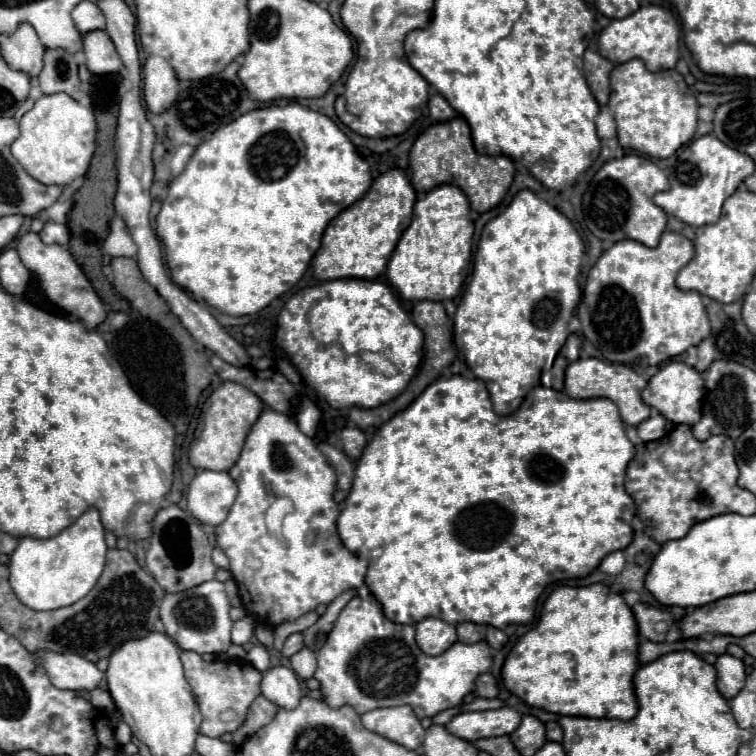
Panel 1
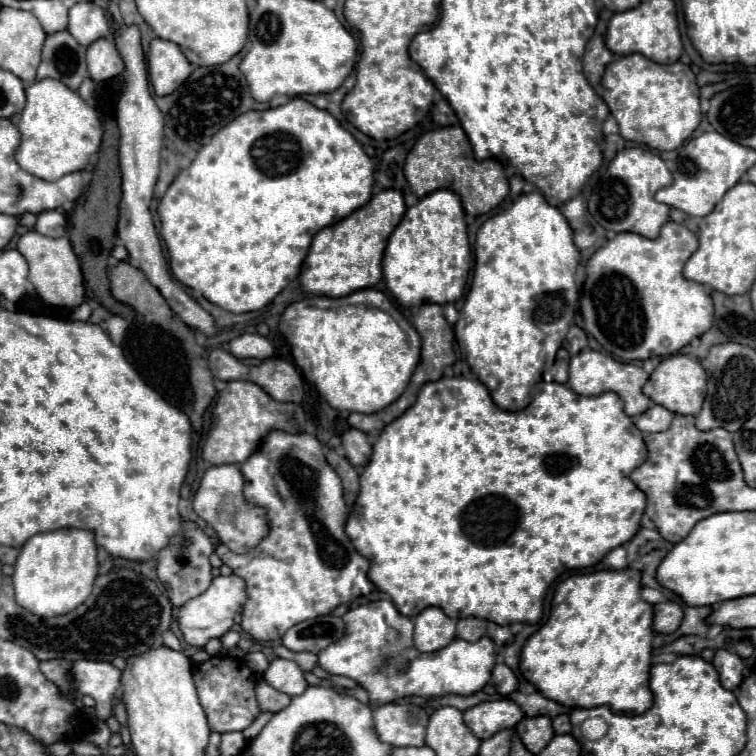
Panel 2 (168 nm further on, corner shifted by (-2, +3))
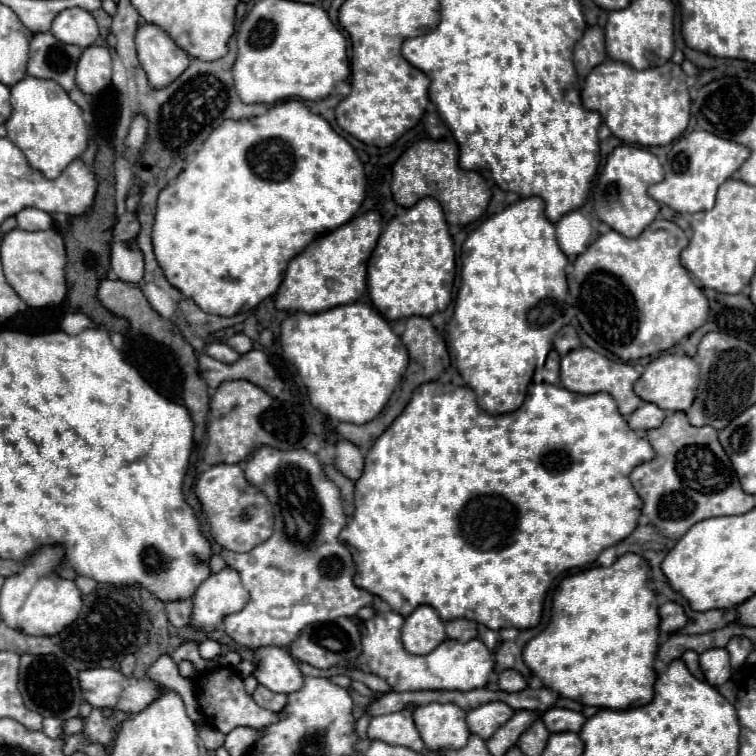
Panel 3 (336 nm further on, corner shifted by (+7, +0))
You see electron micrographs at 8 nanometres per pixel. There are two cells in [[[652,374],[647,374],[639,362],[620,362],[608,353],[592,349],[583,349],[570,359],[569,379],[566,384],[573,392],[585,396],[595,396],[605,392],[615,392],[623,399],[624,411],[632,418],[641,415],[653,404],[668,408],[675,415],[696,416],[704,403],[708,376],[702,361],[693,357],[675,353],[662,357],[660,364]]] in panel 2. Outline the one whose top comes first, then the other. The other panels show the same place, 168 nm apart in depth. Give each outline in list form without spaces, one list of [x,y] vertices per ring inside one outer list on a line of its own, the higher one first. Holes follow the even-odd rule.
[[[583,349],[582,352],[570,359],[568,371],[569,379],[566,384],[571,387],[573,392],[585,396],[595,396],[609,391],[615,392],[623,399],[624,411],[632,418],[638,417],[653,405],[650,398],[642,392],[643,385],[646,384],[649,374],[643,370],[639,362],[620,362],[606,352]]]
[[[675,353],[669,357],[662,357],[660,364],[649,375],[646,384],[643,385],[642,392],[648,396],[653,404],[660,404],[668,408],[675,415],[696,416],[704,403],[703,392],[706,391],[708,376],[705,374],[705,368],[702,361],[693,357]]]

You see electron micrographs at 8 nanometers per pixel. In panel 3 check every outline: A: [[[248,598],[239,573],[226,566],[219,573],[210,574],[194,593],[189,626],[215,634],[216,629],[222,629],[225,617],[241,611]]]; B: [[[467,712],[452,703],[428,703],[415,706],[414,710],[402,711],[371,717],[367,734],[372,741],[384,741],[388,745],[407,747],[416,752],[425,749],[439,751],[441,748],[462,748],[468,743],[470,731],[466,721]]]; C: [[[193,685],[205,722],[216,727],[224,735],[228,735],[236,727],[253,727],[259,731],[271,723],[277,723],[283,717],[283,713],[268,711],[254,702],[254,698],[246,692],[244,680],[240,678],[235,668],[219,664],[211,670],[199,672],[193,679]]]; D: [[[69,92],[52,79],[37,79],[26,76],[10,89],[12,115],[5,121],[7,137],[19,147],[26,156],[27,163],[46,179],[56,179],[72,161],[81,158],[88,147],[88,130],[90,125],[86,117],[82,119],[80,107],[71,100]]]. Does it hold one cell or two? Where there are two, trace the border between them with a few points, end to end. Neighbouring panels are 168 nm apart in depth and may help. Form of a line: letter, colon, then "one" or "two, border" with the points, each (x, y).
A: one
B: two, border (413, 711), (413, 723), (425, 747)
C: one
D: one

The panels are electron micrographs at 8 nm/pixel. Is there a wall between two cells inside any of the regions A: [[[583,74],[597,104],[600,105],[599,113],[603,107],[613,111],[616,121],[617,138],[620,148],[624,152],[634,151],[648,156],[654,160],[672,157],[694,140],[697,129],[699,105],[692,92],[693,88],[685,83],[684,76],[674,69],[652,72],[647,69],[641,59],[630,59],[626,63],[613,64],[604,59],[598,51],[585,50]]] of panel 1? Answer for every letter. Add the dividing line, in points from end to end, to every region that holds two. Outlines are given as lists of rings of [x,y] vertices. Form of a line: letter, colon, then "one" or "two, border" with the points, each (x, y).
A: two, border (614, 64), (608, 78), (609, 97), (607, 102), (600, 106)

